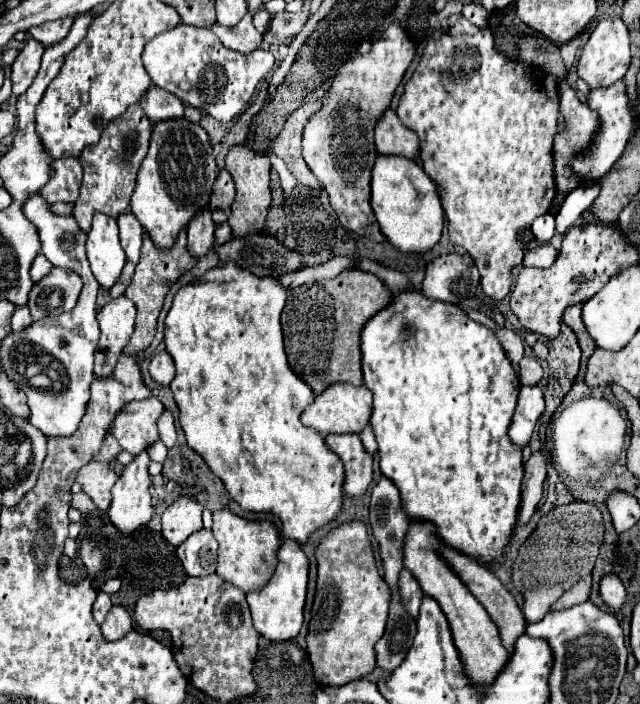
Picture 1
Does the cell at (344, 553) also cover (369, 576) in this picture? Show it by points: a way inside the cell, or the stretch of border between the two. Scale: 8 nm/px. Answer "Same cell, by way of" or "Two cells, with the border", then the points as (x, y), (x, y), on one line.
Same cell, by way of (362, 559)

